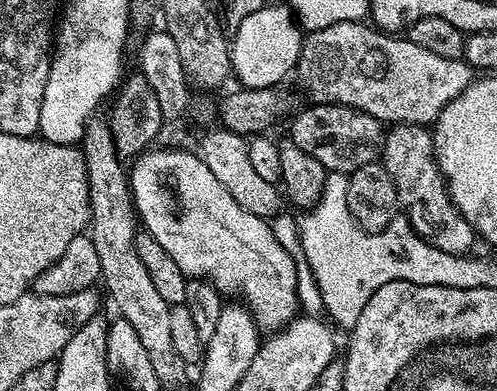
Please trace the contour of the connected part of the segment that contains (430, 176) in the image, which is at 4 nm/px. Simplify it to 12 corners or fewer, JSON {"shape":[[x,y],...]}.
{"shape":[[392,125],[381,161],[405,221],[441,252],[477,235],[453,204],[432,131]]}

